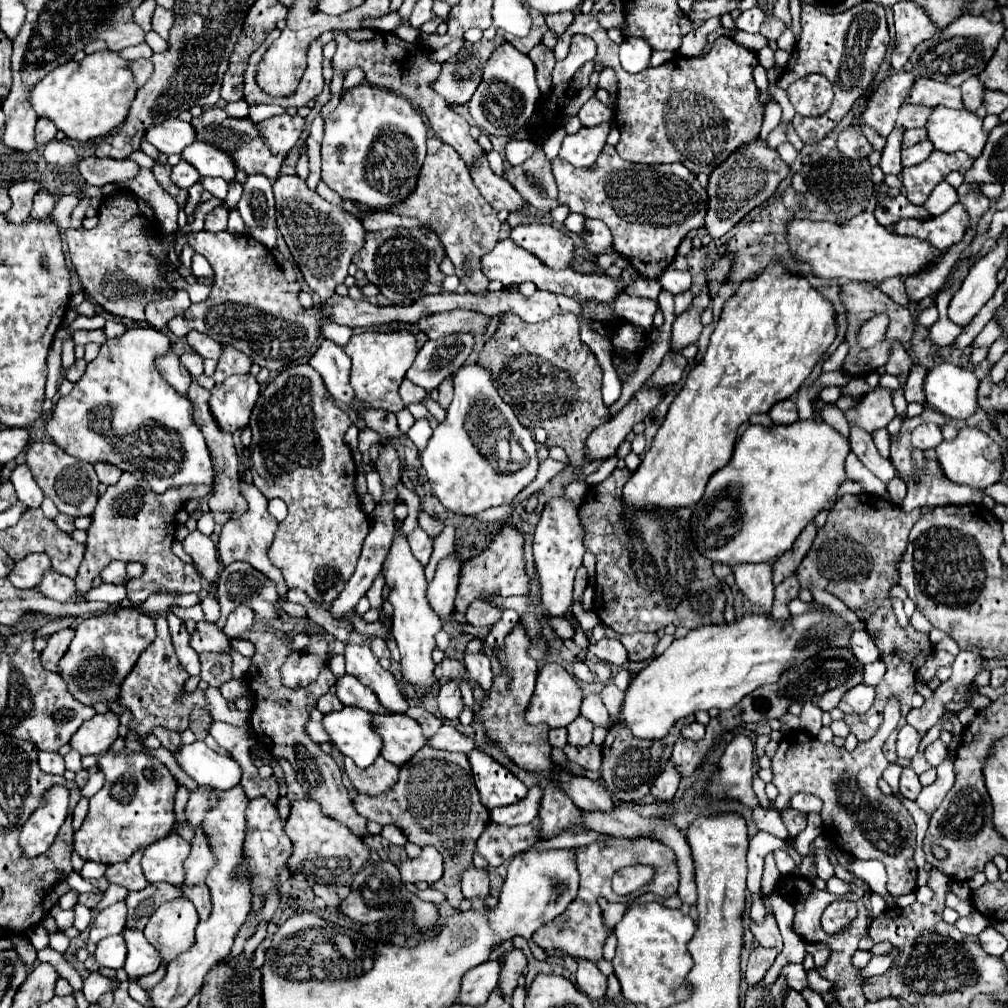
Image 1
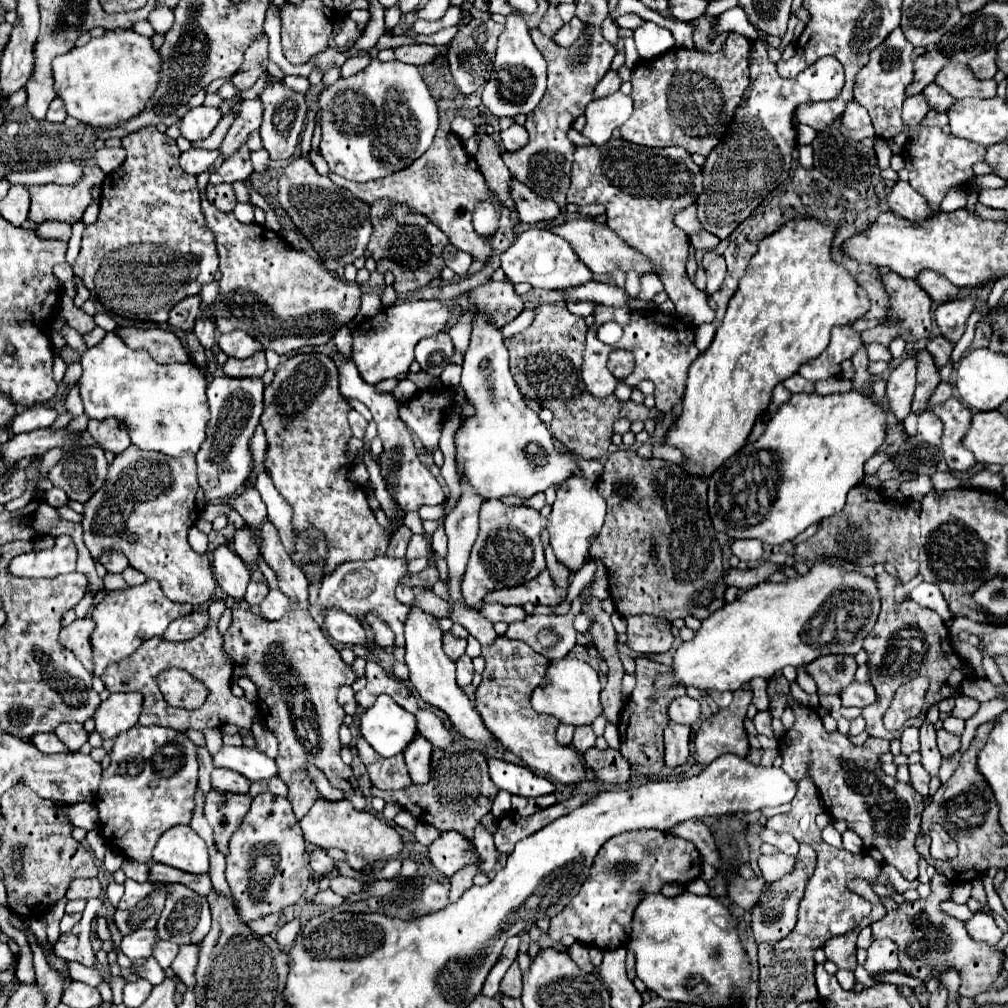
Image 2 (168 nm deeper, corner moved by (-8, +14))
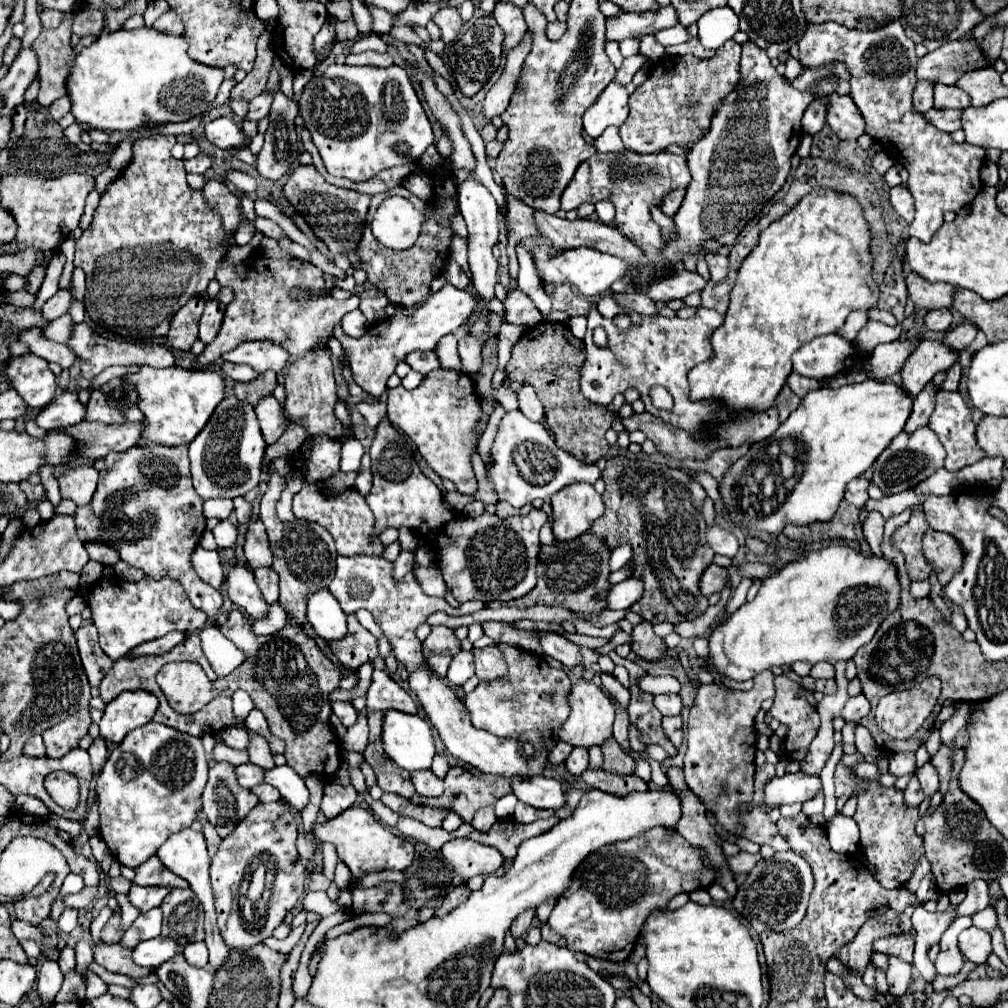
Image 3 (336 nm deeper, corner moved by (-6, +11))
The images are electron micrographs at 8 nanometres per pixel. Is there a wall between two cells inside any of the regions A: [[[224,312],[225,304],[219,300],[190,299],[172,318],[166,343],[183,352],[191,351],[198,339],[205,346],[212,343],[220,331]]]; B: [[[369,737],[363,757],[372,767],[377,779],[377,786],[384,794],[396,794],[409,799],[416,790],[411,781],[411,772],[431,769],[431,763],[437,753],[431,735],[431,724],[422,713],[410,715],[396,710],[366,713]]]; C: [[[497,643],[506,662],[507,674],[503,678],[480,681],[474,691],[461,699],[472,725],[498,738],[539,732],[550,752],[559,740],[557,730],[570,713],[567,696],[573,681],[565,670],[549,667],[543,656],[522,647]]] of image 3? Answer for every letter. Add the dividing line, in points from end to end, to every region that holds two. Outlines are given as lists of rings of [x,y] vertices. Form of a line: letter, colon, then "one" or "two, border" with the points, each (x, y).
A: two, border (205, 301), (198, 321), (199, 338)
B: two, border (384, 712), (380, 728), (381, 747), (394, 762), (410, 772)
C: one

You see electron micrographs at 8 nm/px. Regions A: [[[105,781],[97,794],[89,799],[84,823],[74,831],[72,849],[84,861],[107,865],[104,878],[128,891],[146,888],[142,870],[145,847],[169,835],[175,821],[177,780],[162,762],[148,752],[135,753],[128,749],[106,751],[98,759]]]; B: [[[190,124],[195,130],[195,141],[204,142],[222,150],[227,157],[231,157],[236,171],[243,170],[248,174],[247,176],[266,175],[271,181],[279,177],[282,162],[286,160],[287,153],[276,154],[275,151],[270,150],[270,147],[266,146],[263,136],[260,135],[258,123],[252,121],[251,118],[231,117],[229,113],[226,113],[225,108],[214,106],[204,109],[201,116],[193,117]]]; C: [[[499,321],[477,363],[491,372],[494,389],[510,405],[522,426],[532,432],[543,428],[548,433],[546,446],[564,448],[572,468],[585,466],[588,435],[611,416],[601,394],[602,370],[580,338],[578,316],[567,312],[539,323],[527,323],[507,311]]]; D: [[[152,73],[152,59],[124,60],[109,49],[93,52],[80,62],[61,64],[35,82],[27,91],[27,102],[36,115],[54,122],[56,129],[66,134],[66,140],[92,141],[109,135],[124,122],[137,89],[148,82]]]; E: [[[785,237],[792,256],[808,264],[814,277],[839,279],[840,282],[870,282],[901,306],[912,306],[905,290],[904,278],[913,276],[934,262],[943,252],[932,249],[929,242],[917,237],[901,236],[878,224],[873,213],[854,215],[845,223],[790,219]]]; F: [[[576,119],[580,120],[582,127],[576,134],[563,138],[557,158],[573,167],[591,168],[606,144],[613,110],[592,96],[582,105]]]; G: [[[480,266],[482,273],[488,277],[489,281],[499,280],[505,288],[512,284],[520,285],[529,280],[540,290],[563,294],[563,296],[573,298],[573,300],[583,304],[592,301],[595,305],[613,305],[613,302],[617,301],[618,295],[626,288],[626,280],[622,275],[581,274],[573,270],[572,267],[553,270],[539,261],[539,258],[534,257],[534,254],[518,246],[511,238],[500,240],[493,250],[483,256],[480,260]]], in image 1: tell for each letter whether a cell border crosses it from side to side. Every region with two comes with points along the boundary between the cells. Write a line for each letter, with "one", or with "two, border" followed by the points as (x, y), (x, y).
A: two, border (144, 847), (137, 848), (121, 861), (107, 865)
B: one
C: one
D: two, border (130, 61), (129, 70), (137, 88)
E: two, border (903, 278), (901, 276), (890, 276), (879, 281), (876, 280), (873, 283)
F: two, border (611, 123), (606, 121), (591, 127), (582, 127)
G: one

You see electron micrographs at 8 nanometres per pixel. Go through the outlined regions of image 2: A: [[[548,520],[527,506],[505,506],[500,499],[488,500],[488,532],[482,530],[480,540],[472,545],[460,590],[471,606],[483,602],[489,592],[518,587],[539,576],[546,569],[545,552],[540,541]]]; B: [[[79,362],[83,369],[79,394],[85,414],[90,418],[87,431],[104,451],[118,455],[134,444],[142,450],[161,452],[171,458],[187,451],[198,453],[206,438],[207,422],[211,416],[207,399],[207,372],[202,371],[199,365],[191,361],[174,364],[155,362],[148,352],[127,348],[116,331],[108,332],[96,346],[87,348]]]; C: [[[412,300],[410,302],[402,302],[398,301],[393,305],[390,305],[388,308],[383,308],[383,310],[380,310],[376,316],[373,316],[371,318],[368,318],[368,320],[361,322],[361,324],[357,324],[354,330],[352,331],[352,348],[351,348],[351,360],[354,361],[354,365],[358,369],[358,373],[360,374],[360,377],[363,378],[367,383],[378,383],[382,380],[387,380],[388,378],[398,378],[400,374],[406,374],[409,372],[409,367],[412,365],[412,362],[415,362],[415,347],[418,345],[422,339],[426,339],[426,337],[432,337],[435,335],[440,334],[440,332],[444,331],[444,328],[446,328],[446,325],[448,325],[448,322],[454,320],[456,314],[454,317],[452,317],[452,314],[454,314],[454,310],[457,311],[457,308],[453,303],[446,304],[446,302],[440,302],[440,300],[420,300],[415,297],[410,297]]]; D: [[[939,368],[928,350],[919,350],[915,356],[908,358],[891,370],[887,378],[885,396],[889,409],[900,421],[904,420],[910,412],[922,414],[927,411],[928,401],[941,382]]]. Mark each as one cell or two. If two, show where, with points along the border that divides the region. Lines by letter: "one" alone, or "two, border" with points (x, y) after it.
A: one
B: two, border (90, 419), (103, 419), (109, 416), (117, 417), (128, 431), (131, 443)
C: one
D: two, border (916, 356), (916, 385), (910, 405), (911, 411)

